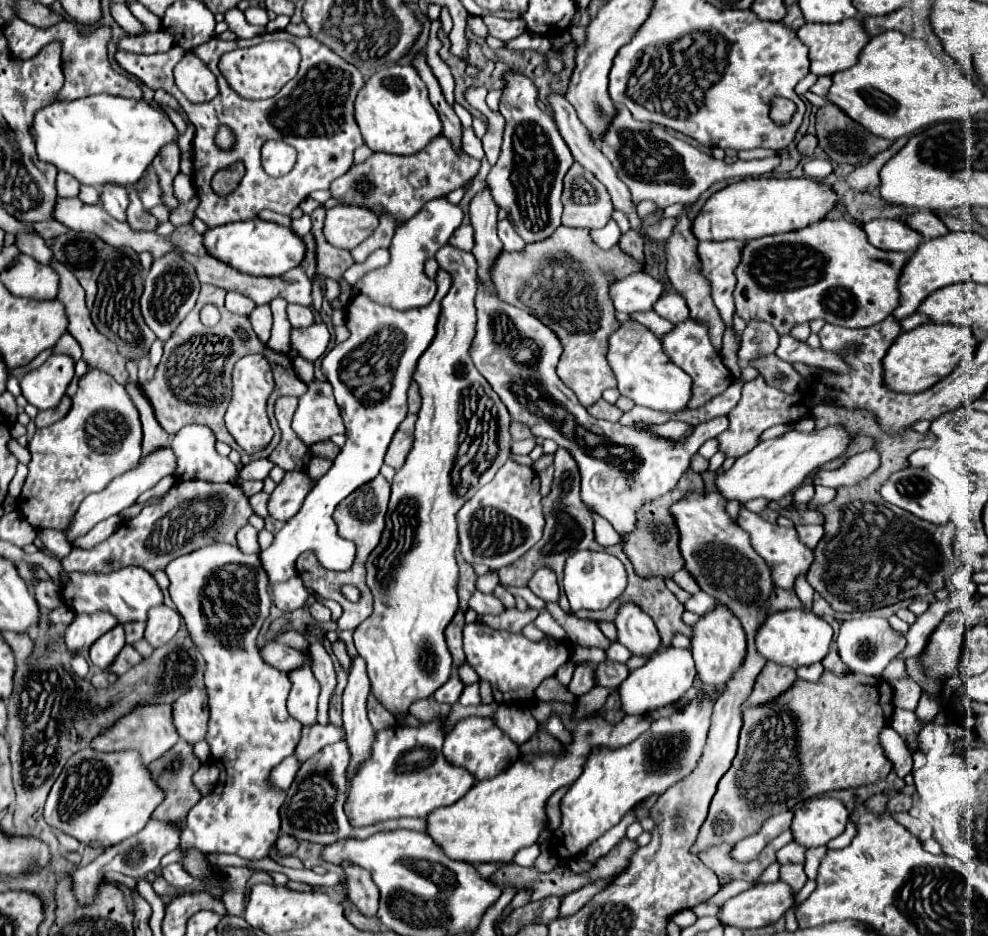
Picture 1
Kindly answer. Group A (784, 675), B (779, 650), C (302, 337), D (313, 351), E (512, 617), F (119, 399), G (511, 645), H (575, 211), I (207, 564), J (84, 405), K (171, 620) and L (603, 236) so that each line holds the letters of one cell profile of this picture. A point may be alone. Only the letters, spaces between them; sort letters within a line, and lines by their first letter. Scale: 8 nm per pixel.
A
B
C D
E
F J
G
H
I
K
L

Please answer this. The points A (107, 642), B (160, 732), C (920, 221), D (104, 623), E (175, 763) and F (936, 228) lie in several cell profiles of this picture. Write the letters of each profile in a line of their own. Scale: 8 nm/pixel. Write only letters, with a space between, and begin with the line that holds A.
A
B
C F
D
E

